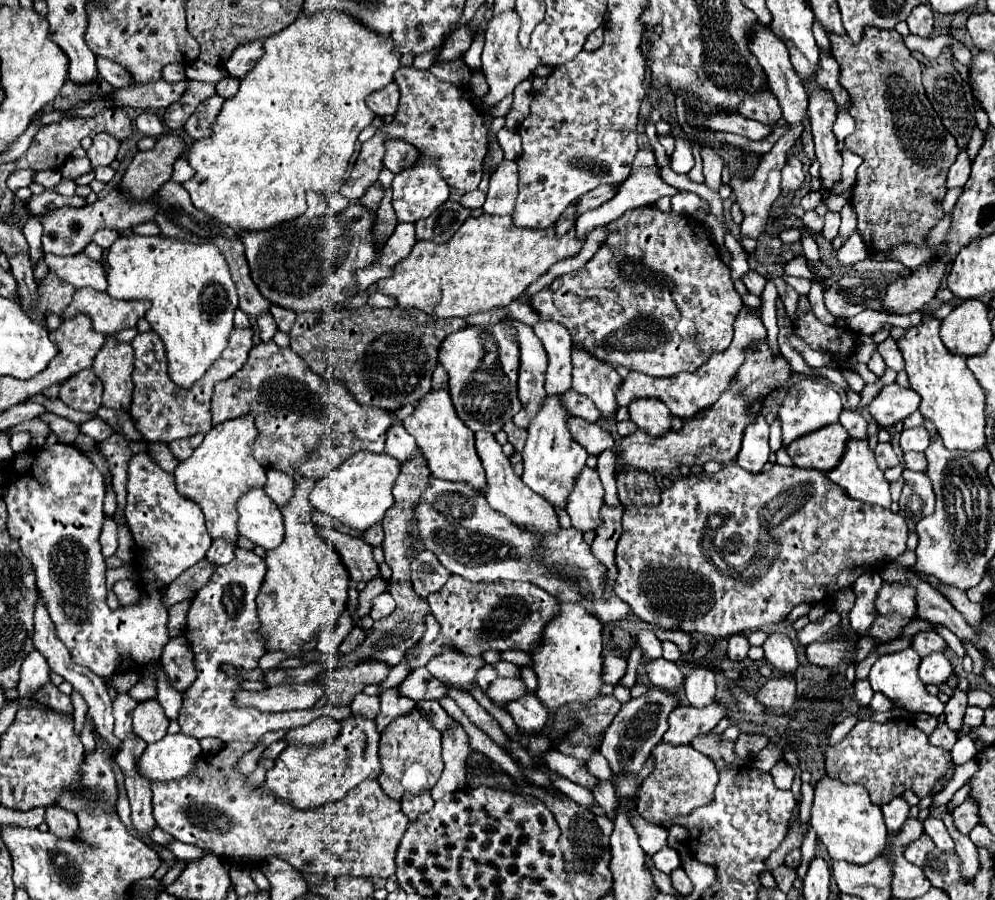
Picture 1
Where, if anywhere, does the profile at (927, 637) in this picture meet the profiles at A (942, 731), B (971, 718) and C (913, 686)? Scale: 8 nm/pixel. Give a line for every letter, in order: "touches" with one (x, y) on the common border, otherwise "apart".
A: apart
B: apart
C: touches (916, 651)

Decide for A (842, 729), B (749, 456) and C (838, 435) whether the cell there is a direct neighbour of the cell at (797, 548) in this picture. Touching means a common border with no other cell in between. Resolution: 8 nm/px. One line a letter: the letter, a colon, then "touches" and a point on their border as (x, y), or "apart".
A: apart
B: touches (746, 470)
C: touches (810, 468)

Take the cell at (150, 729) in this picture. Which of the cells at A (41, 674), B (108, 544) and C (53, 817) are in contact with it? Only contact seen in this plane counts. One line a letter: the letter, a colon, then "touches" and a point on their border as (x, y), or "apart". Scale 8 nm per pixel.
A: apart
B: apart
C: apart

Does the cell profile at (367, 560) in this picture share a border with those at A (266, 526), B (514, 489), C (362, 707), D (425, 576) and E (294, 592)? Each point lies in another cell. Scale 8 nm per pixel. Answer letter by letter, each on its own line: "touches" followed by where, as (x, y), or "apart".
A: apart
B: apart
C: apart
D: apart
E: touches (337, 553)

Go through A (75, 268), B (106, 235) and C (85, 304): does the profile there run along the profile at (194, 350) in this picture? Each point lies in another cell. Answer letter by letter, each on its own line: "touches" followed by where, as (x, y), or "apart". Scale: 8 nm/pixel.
A: touches (107, 283)
B: touches (112, 243)
C: touches (130, 299)

